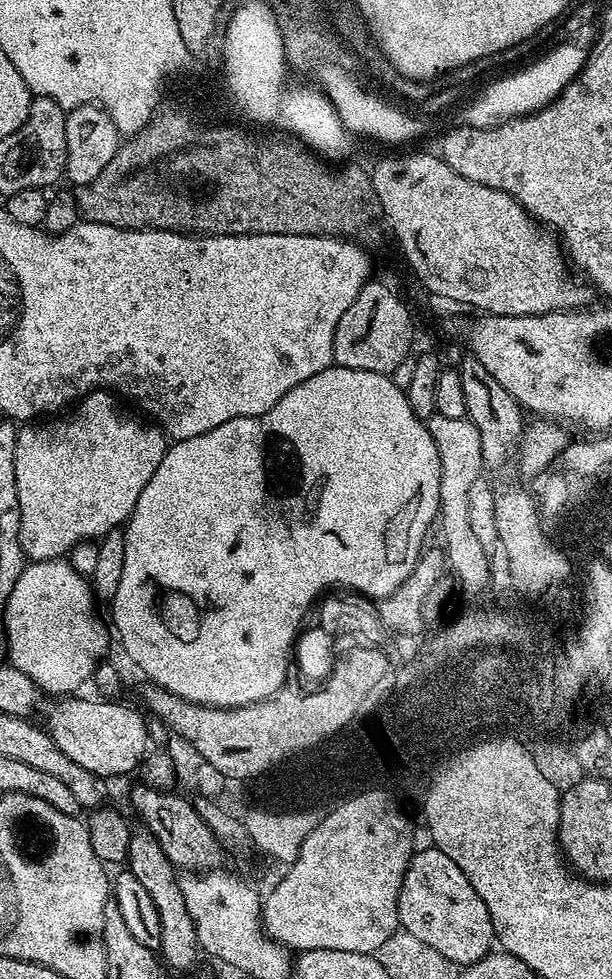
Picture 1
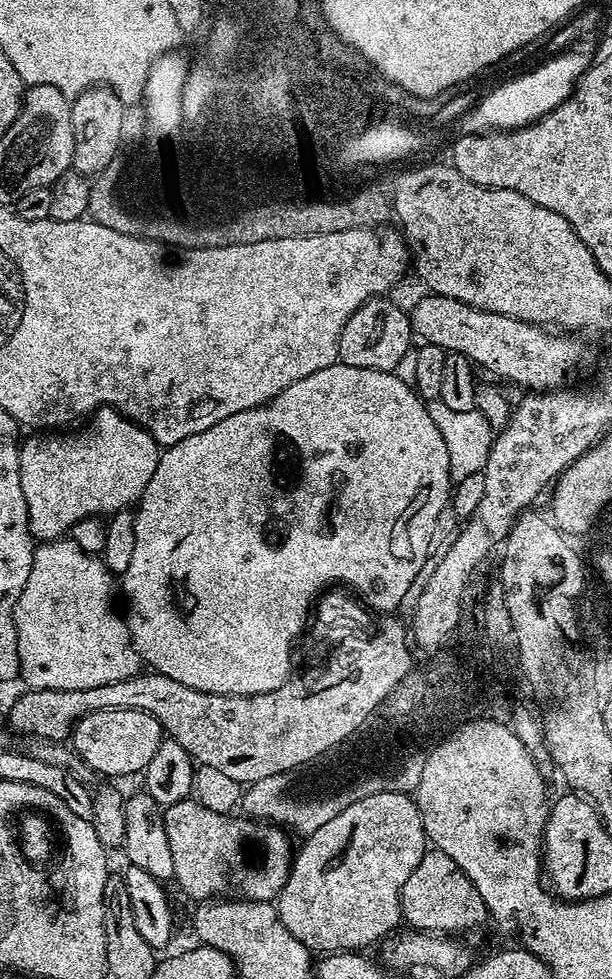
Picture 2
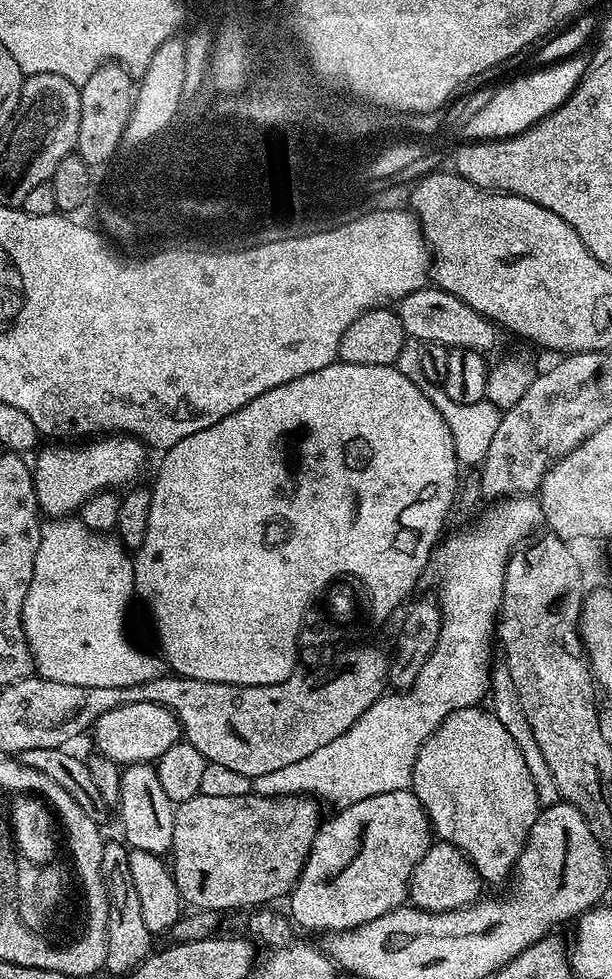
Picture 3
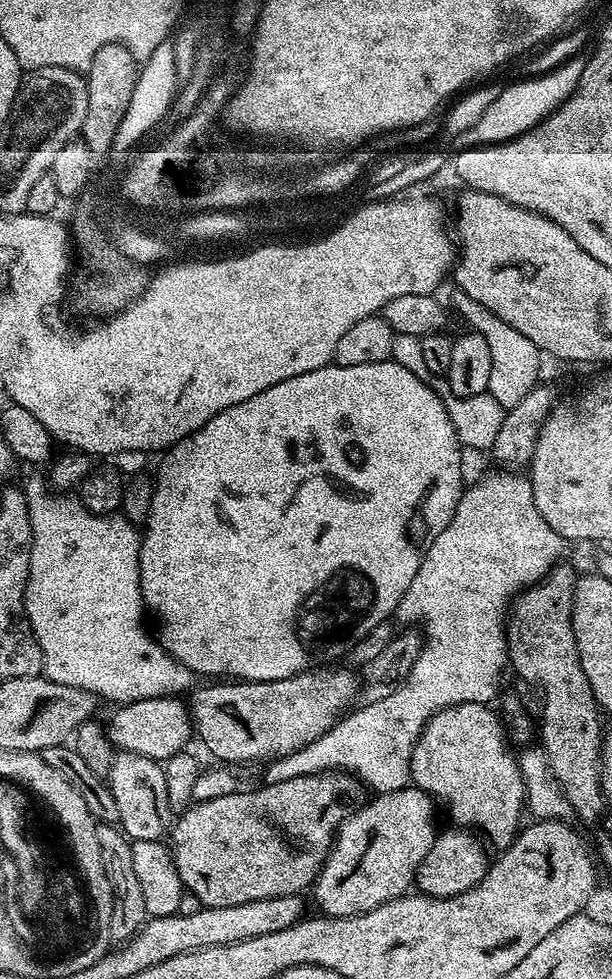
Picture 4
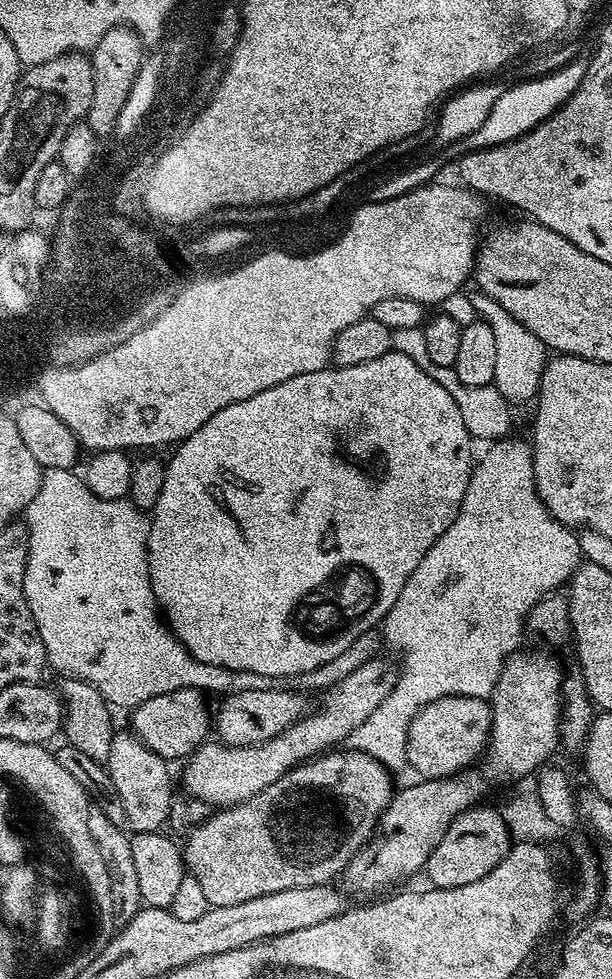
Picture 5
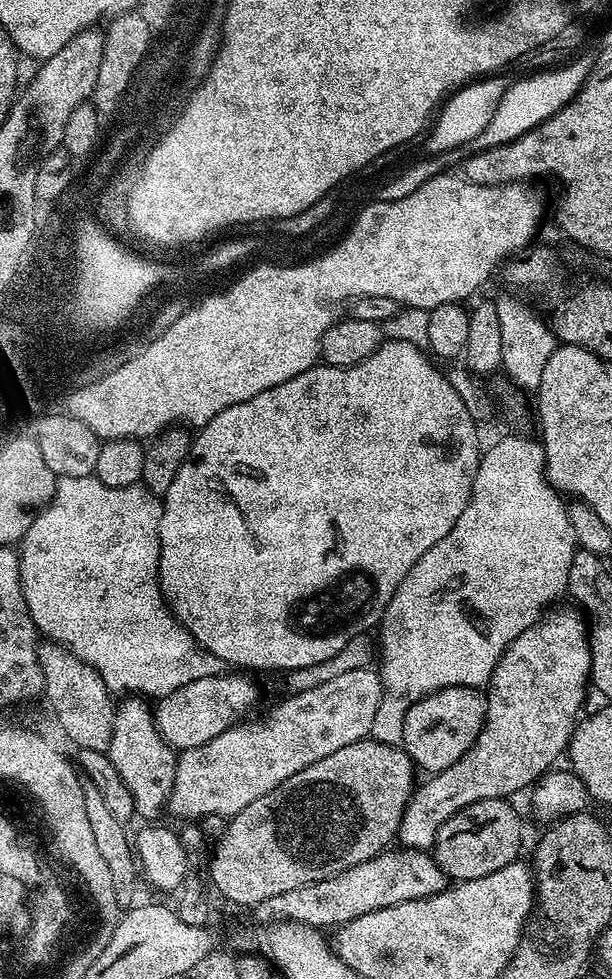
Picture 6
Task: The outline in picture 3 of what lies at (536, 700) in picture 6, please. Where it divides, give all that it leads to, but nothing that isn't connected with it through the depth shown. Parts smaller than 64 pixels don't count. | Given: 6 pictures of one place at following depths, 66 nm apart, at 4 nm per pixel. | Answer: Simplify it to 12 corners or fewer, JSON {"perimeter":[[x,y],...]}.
{"perimeter":[[406,788],[321,823],[290,893],[319,934],[408,900],[434,843]]}

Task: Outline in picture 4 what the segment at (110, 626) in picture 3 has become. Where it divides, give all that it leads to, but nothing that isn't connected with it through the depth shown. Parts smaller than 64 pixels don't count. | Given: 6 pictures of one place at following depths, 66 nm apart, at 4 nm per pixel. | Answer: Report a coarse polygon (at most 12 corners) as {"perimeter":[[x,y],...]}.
{"perimeter":[[26,484],[43,675],[116,706],[194,674],[144,625],[141,529]]}

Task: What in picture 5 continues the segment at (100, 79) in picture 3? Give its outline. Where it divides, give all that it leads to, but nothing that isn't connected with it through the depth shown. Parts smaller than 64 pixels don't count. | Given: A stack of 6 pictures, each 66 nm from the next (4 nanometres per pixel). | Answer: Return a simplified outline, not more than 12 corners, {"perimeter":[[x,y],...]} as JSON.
{"perimeter":[[130,27],[90,50],[94,98],[86,123],[111,137],[146,53]]}

